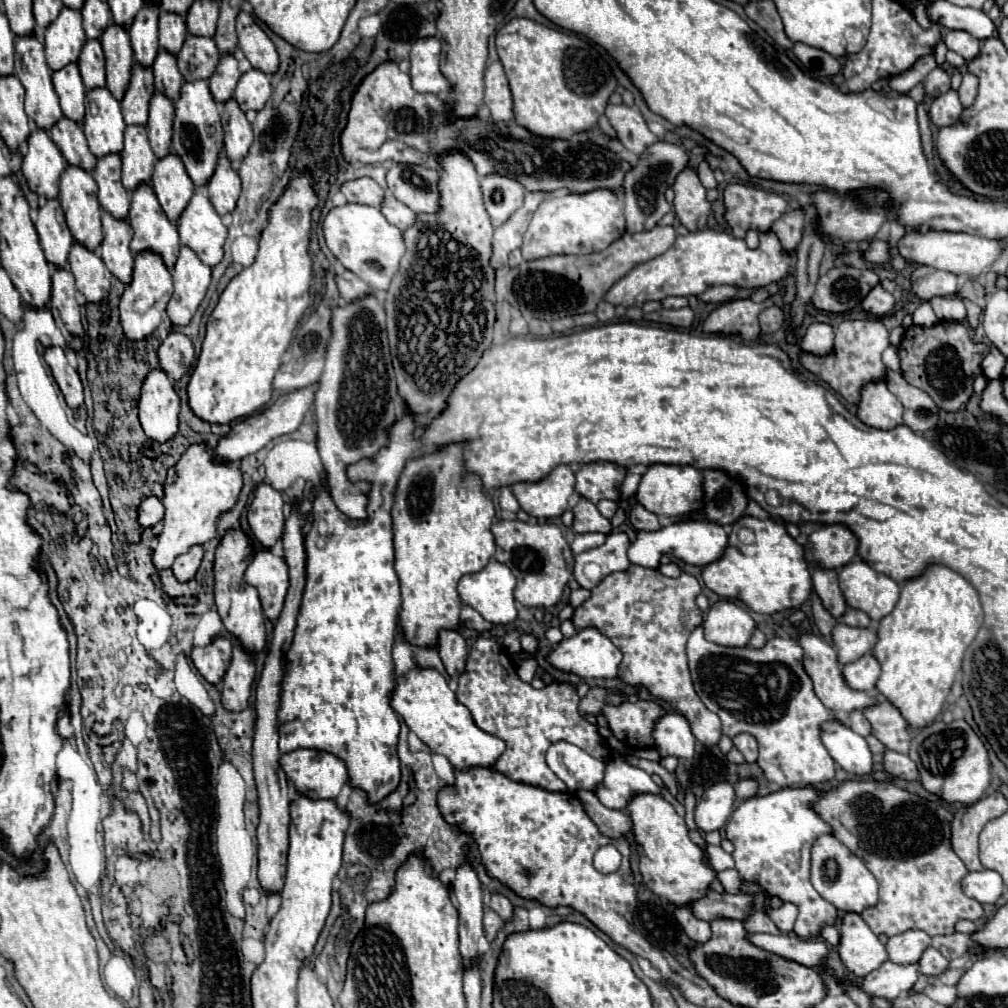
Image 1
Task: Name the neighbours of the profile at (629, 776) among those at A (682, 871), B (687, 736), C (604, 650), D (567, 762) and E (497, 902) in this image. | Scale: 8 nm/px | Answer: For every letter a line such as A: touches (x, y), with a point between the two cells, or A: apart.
A: touches (640, 794)
B: apart
C: apart
D: touches (603, 778)
E: apart

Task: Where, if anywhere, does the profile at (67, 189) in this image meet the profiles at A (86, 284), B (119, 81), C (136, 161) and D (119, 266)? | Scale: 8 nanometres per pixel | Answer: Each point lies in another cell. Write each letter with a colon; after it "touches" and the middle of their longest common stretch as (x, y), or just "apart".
A: touches (85, 246)
B: apart
C: apart
D: touches (102, 231)

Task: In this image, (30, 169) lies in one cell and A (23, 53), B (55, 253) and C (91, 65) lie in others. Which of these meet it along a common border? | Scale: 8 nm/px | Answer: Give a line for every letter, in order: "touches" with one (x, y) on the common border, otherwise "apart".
A: touches (41, 128)
B: touches (48, 198)
C: apart

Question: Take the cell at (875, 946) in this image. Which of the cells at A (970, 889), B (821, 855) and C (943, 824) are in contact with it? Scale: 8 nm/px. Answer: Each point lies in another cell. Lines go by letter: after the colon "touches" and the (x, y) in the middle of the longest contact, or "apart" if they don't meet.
A: apart
B: touches (850, 912)
C: touches (867, 925)

